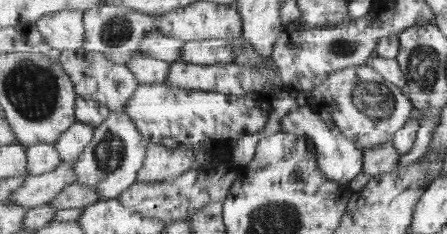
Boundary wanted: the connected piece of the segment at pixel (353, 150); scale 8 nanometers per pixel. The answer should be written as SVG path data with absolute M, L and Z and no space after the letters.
M311 106L295 108L280 119L279 130L308 137L311 147L317 153L319 168L329 180L338 185L349 185L364 171L365 150L341 132L329 112L317 112L317 109Z

